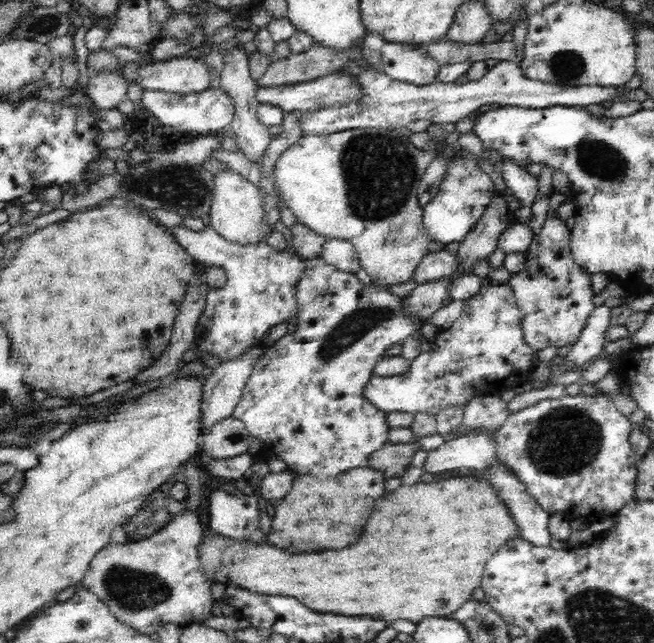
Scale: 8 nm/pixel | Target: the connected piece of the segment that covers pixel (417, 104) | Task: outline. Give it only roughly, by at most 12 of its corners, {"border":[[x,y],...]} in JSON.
{"border":[[499,61],[476,82],[417,86],[377,69],[361,96],[301,112],[304,136],[457,123],[495,106],[606,105],[626,86],[556,86]]}

